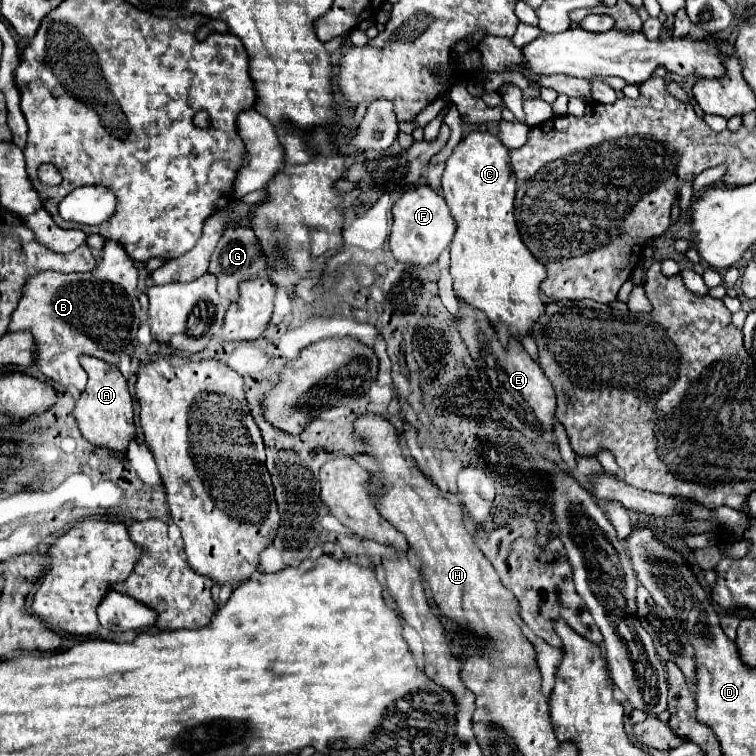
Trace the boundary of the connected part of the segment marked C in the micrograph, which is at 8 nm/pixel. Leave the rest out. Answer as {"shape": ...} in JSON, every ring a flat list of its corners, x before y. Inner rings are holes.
{"shape":[[474,130,454,148,452,156,446,160,446,170,442,174,442,194,450,206,456,220,456,234,450,244,450,274,454,278,454,292,472,308,484,310,498,332,502,344,508,336,532,334,532,324,538,320,544,308,540,296,540,282,546,278,546,268,528,252,520,240,514,222,514,196,516,196,516,176,512,174,508,148,496,134]]}

